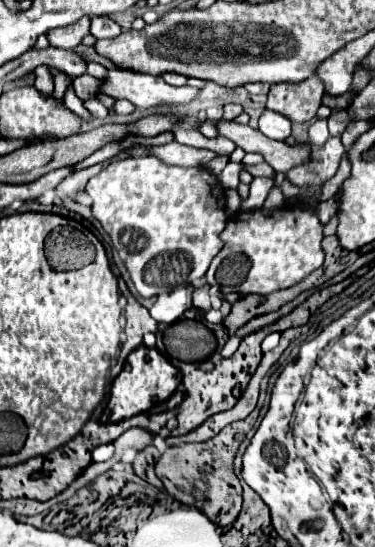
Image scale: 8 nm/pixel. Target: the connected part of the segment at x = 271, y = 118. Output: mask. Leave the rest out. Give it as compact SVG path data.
M265 110L259 118L259 130L271 140L285 140L287 136L291 136L291 122L277 112Z

